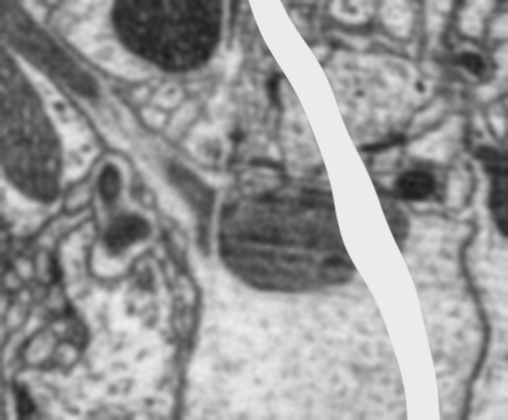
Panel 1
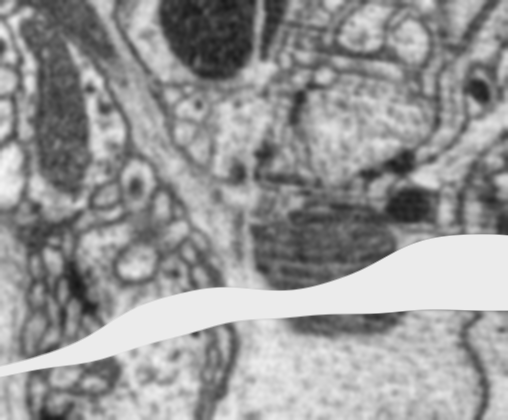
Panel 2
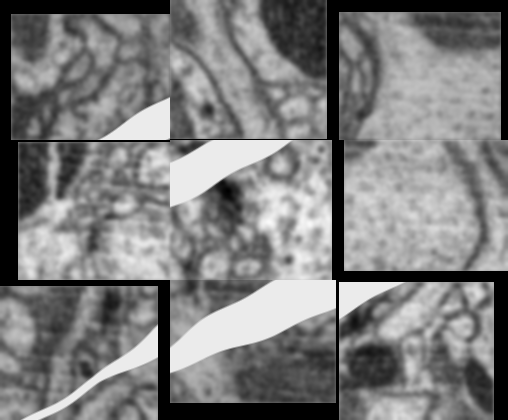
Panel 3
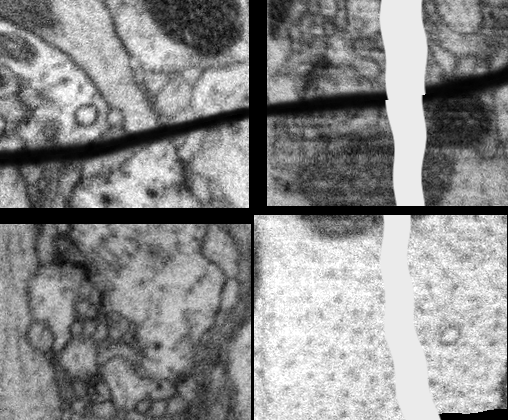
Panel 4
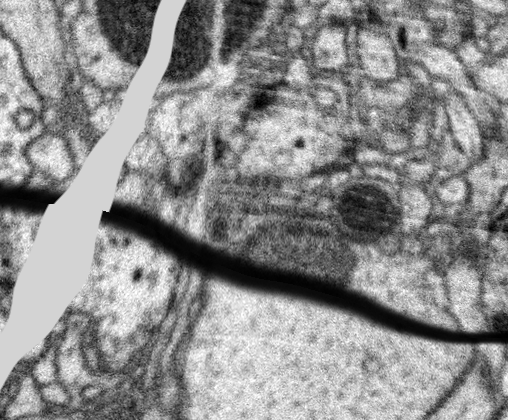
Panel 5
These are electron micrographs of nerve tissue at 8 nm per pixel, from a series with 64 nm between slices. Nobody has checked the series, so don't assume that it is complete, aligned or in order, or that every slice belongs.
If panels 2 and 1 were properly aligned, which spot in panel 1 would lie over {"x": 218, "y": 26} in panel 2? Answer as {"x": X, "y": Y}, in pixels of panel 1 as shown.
{"x": 184, "y": 21}

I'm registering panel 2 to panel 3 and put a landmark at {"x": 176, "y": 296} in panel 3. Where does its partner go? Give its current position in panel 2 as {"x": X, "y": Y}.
{"x": 223, "y": 183}

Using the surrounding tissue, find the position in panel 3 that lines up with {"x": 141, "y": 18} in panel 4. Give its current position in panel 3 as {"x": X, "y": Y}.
{"x": 260, "y": 30}

